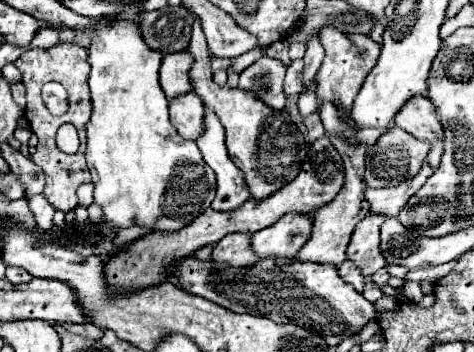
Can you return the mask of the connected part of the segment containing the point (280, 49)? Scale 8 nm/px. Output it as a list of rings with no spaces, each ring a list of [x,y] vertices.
[[[277,40],[275,44],[271,44],[267,50],[265,50],[265,54],[269,56],[269,58],[277,58],[277,60],[281,60],[285,66],[289,66],[291,64],[291,58],[289,58],[289,42],[287,40]]]

